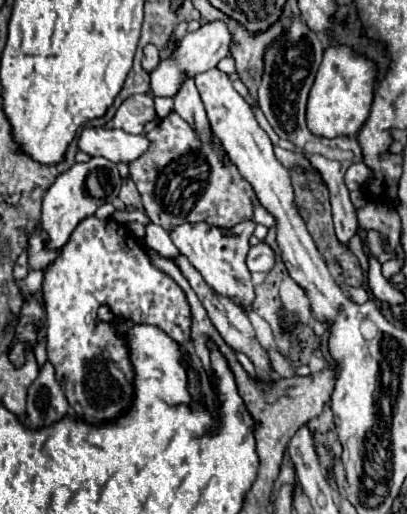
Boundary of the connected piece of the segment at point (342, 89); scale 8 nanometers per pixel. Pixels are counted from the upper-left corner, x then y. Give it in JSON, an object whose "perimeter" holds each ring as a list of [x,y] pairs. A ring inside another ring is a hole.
{"perimeter":[[[347,44],[327,46],[307,102],[307,126],[317,136],[353,136],[369,118],[375,92],[377,64]]]}

